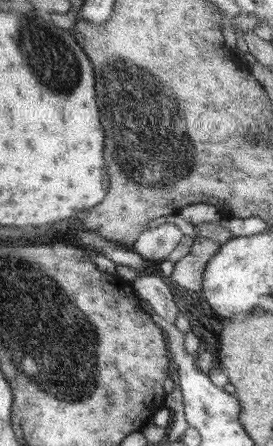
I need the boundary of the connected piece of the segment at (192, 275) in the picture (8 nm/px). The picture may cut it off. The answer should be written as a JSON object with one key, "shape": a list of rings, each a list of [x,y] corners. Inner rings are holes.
{"shape":[[[198,237],[193,242],[190,252],[174,263],[171,278],[179,287],[198,293],[201,291],[201,278],[206,263],[217,253],[220,243]]]}

